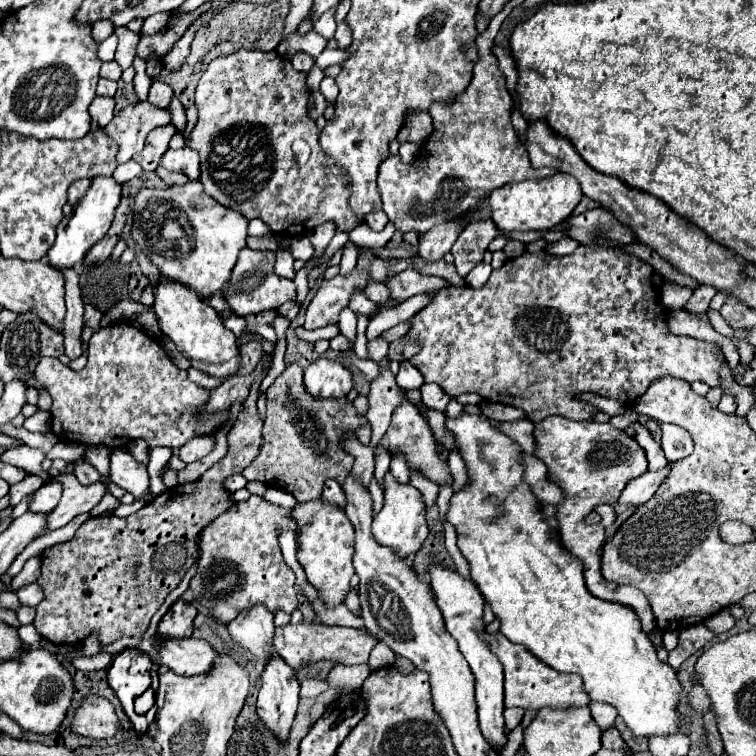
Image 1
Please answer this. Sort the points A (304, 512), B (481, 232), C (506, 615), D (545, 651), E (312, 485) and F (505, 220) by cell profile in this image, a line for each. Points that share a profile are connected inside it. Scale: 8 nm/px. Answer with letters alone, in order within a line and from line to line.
A
B
C D
E
F

